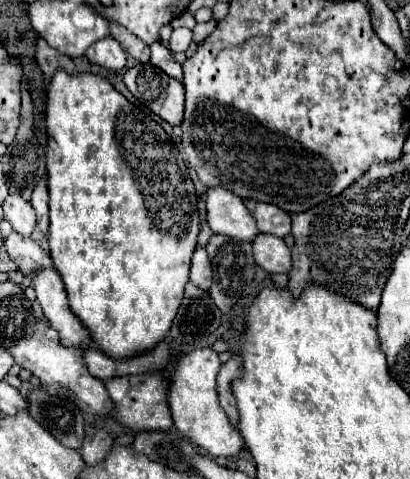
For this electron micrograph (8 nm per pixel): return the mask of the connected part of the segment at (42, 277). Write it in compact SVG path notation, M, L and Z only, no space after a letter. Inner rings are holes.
M36 266L36 278L32 278L32 286L36 290L36 298L42 306L44 316L50 324L60 332L60 340L64 346L90 346L90 334L82 326L82 322L74 316L68 306L64 282L56 268Z

